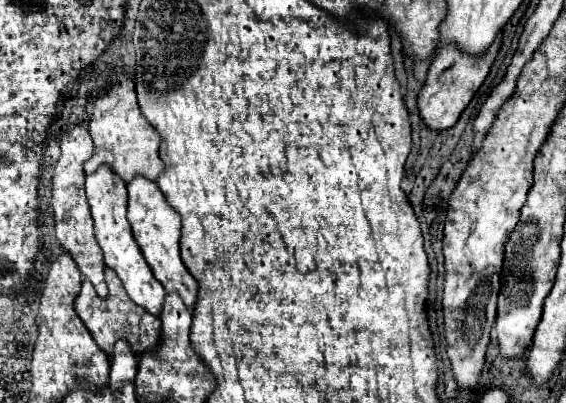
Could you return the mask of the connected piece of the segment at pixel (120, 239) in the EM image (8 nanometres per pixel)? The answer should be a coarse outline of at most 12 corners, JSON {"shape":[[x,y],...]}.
{"shape":[[103,165],[85,191],[105,265],[159,317],[167,293],[133,239],[125,183]]}

